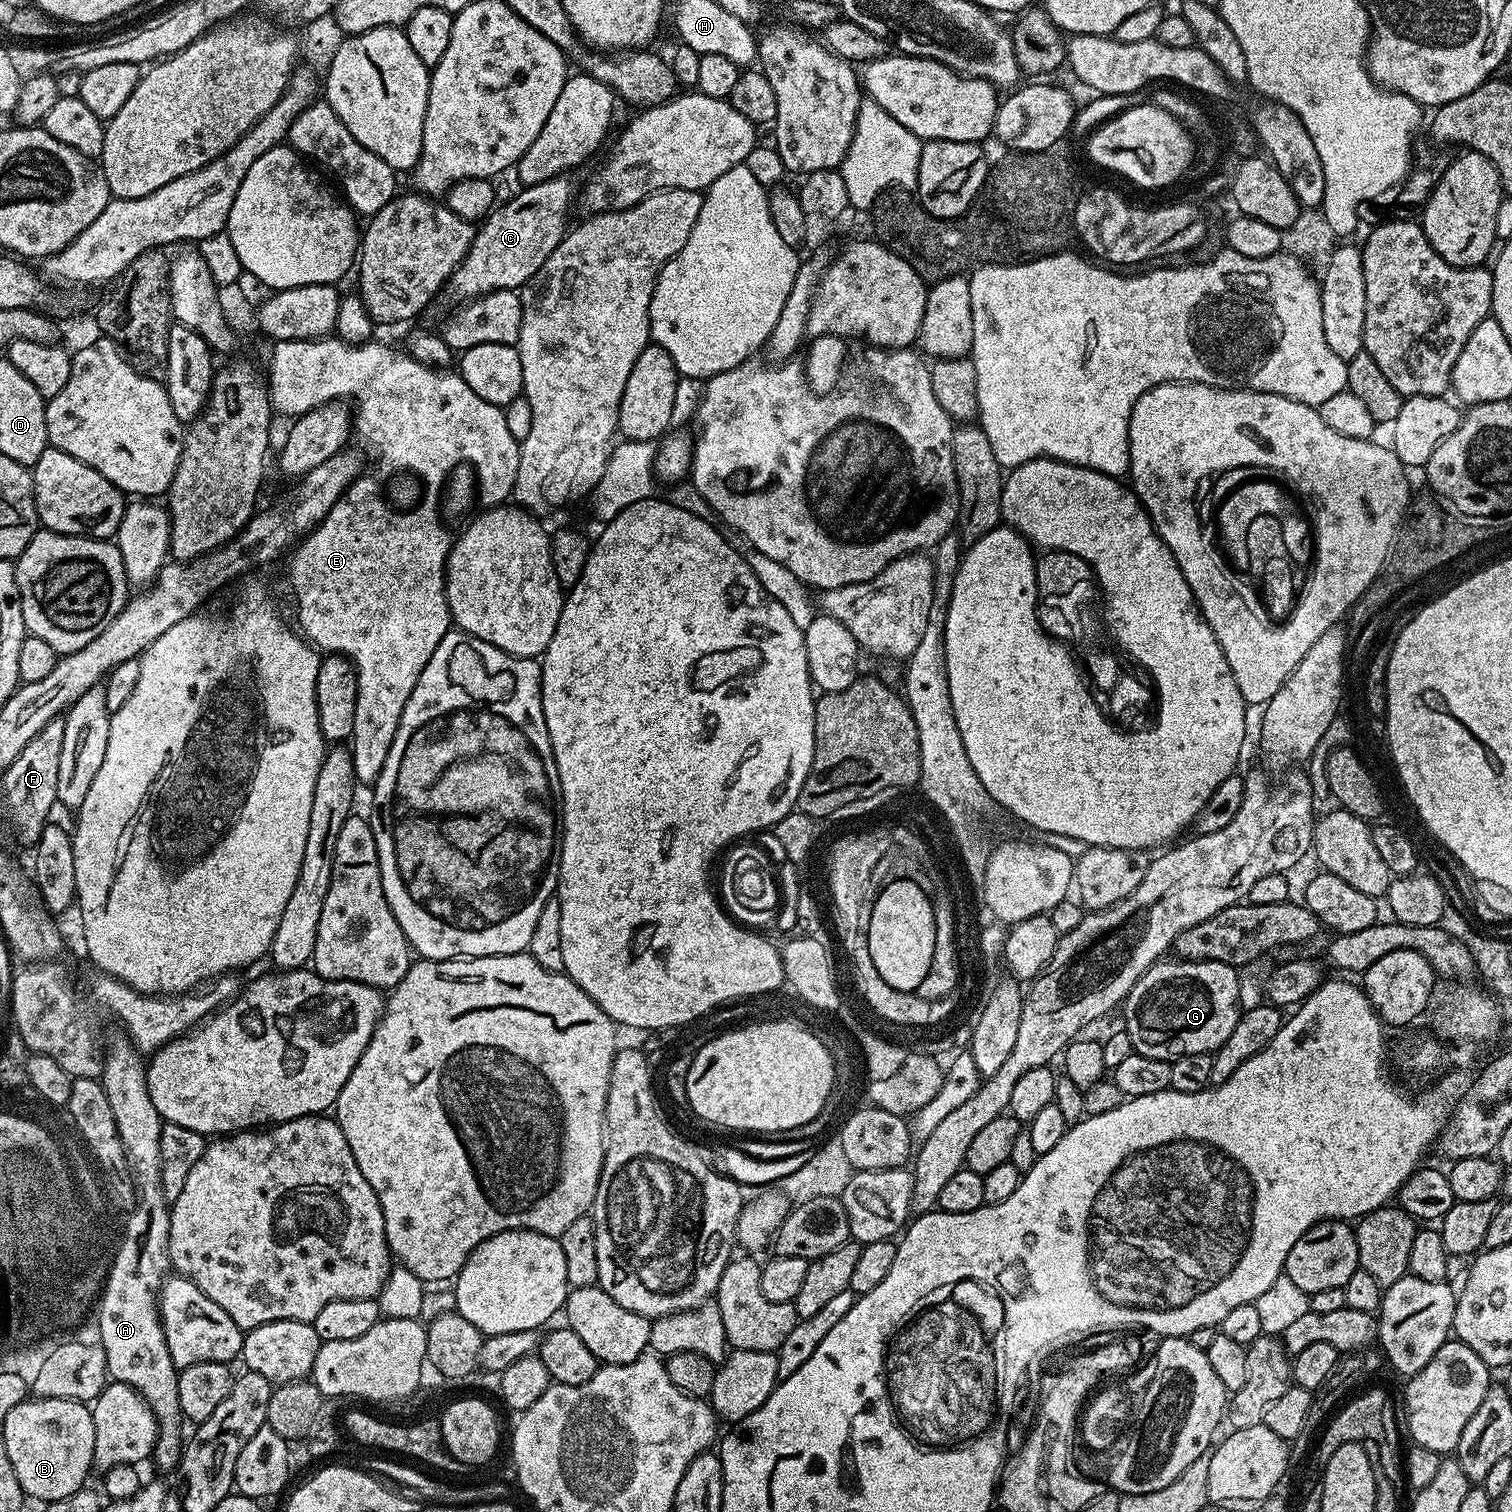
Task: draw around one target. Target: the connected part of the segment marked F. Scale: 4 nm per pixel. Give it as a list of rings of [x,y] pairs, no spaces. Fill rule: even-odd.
[[[63,715],[55,716],[30,742],[22,749],[22,754],[10,762],[10,766],[2,774],[4,780],[4,808],[8,811],[8,820],[14,831],[20,835],[20,840],[28,846],[39,842],[43,828],[50,823],[48,816],[52,807],[57,807],[58,801],[58,761],[62,755],[62,733],[66,731]]]

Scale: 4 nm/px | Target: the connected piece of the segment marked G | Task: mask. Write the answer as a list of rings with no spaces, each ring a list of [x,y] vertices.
[[[1161,958],[1138,978],[1138,982],[1130,990],[1124,1000],[1123,1031],[1128,1033],[1133,1052],[1146,1054],[1146,1058],[1159,1060],[1177,1060],[1190,1054],[1215,1054],[1234,1034],[1234,1026],[1238,1026],[1242,1005],[1240,1005],[1240,980],[1237,969],[1231,964],[1214,962],[1213,960],[1181,960],[1179,958]]]

